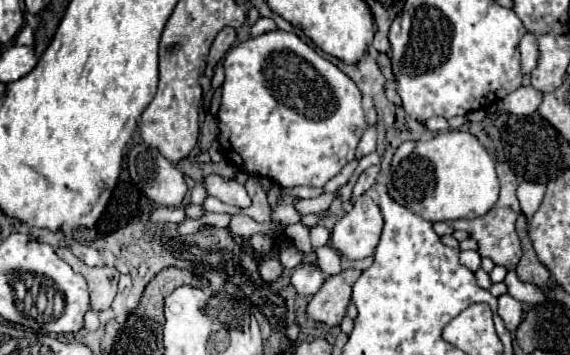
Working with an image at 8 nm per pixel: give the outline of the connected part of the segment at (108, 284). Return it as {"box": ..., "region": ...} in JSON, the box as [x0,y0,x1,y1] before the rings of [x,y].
{"box":[57,248,119,310],"region":[[[59,248],[57,256],[61,256],[61,260],[65,260],[77,274],[85,276],[85,280],[89,284],[89,292],[91,292],[91,308],[107,310],[117,294],[117,280],[119,280],[117,268],[113,268],[113,266],[91,268],[85,262],[81,262],[79,258],[75,258],[69,248]]]}

